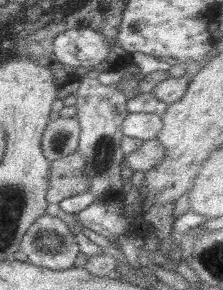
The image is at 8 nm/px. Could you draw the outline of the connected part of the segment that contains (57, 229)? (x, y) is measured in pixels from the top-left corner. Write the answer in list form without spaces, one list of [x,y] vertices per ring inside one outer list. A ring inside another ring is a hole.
[[[44,212],[30,224],[19,243],[27,262],[60,271],[74,265],[78,252],[74,232],[56,216]]]

